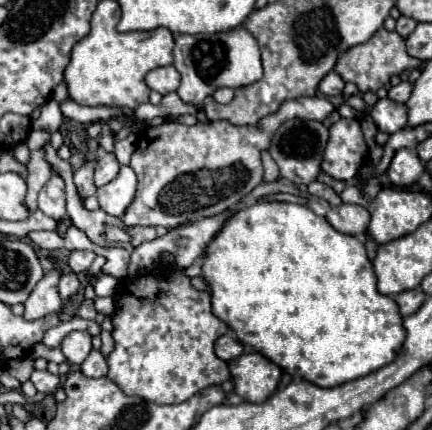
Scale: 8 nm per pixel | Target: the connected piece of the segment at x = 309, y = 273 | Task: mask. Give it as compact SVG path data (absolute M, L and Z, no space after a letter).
M266 201L266 203L254 203L252 207L246 207L238 213L234 213L226 221L222 231L208 245L208 251L206 251L206 257L204 257L204 263L202 263L202 275L204 275L204 279L206 279L206 283L210 285L210 291L212 291L212 311L214 311L214 315L218 319L222 319L236 333L240 343L254 347L254 351L268 357L272 363L282 367L292 377L306 379L306 381L310 381L318 387L336 387L336 385L342 385L344 381L364 377L364 375L376 371L378 367L384 367L384 365L392 363L396 353L402 349L402 343L404 343L404 337L406 337L404 319L400 315L400 309L398 309L396 301L388 295L378 293L376 275L374 275L372 263L366 255L364 243L354 235L338 233L324 217L316 215L306 205Z

